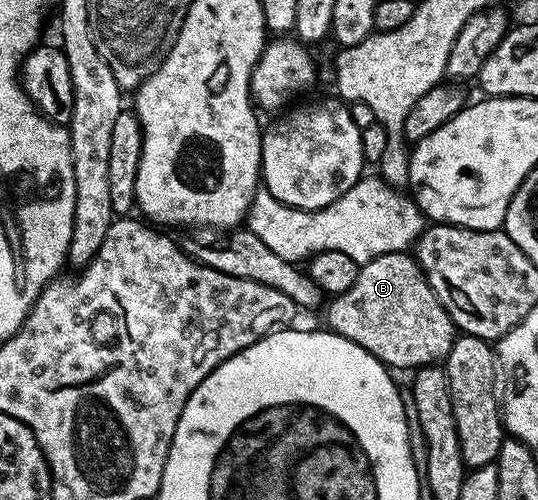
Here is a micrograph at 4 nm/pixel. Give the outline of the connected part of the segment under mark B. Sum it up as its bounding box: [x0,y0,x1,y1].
[324,252,459,370]

